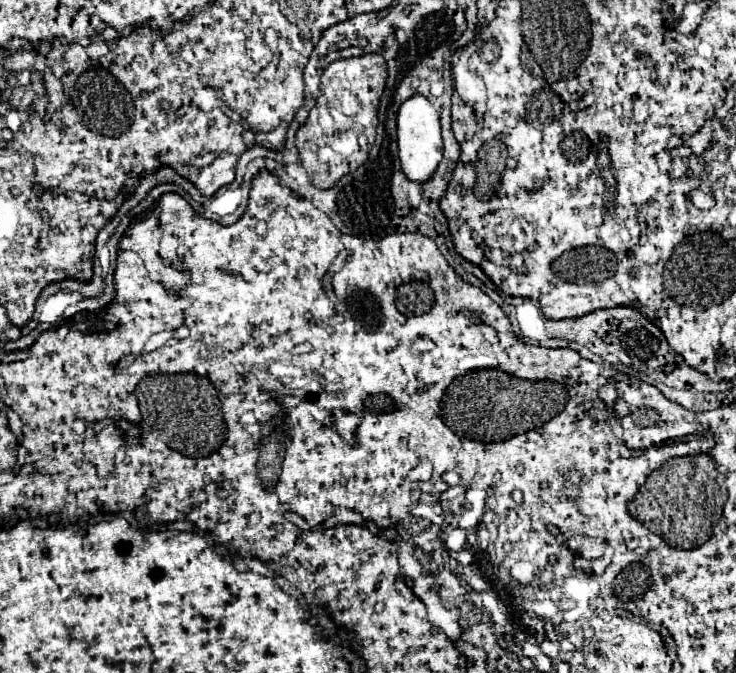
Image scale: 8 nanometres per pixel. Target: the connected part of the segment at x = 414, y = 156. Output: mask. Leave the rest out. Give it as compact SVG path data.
M420 94L408 98L398 110L398 156L400 156L400 164L402 164L406 178L416 184L428 182L434 176L434 172L438 170L442 152L444 152L444 148L442 148L438 112Z

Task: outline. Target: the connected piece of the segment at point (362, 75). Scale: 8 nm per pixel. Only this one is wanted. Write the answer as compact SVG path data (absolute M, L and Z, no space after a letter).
M370 53L332 62L320 84L320 96L308 122L296 134L300 162L316 188L332 188L342 176L352 174L368 158L376 138L376 112L388 78L388 64L382 54Z

